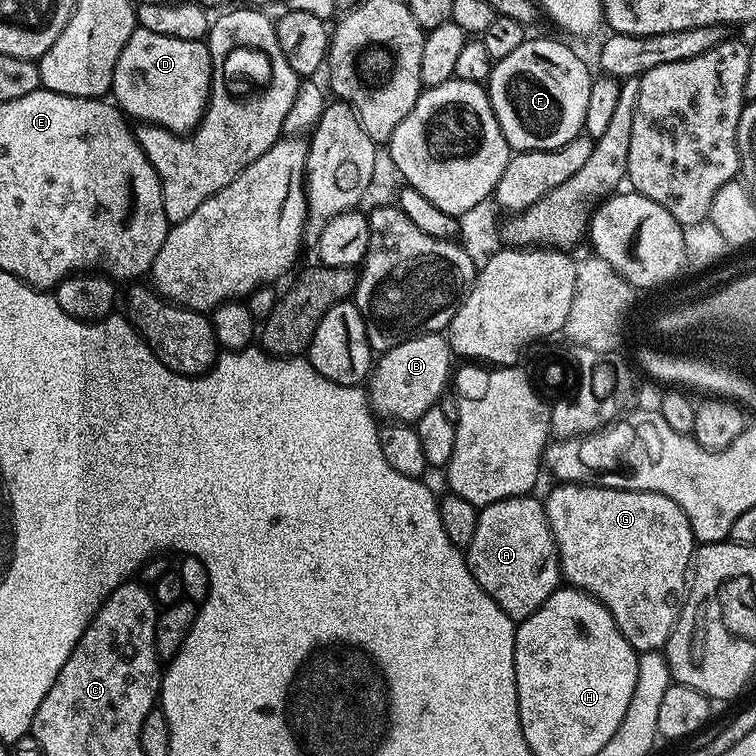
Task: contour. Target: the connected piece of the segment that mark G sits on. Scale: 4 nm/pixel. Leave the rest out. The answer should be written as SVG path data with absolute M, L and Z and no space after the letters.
M560 482L555 486L557 488L544 500L544 509L550 522L550 530L554 534L556 545L560 551L560 571L563 579L571 587L580 588L583 592L588 592L603 602L615 618L618 630L628 639L630 646L636 649L637 653L655 652L663 649L675 632L676 623L680 621L680 613L686 603L686 593L690 588L690 569L694 563L694 541L686 514L677 504L670 502L670 498L653 492L631 492L617 488L597 488L594 484L569 484L567 482Z

